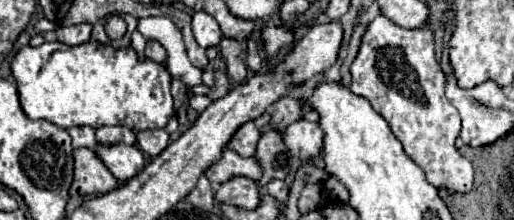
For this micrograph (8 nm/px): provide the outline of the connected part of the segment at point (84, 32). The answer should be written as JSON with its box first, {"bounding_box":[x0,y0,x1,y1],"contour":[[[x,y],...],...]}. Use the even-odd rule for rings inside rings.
{"bounding_box":[56,24,92,46],"contour":[[[76,24],[76,26],[70,26],[70,28],[64,28],[60,26],[56,30],[56,36],[60,42],[64,44],[70,44],[70,46],[78,46],[78,44],[84,44],[90,40],[92,36],[92,26],[90,24]]]}

